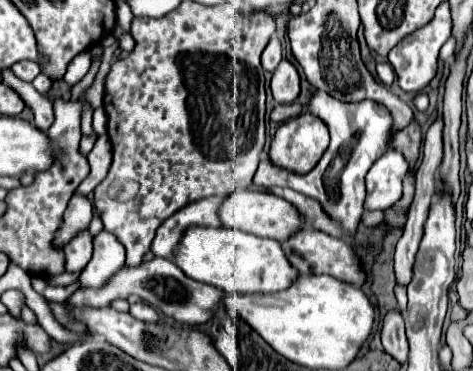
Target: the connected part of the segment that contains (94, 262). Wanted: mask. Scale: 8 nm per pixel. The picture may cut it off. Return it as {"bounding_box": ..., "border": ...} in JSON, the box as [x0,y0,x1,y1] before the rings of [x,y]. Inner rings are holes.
{"bounding_box":[78,230,124,288],"border":[[[102,230],[94,238],[94,256],[78,278],[80,288],[102,288],[116,274],[116,270],[124,266],[124,260],[124,246],[114,238],[114,234]]]}

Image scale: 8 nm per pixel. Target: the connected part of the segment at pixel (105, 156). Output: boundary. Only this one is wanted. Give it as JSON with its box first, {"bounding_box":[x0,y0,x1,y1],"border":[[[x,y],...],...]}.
{"bounding_box":[76,134,112,196],"border":[[[106,134],[98,136],[92,152],[88,154],[88,162],[90,162],[90,174],[78,186],[78,190],[76,190],[78,196],[90,194],[98,186],[98,182],[108,174],[108,168],[110,168],[110,162],[112,162],[112,144],[110,144]]]}

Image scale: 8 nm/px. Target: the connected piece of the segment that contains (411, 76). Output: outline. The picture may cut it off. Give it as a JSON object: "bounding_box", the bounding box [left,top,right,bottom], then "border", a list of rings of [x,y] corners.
{"bounding_box":[388,2,452,94],"border":[[[442,2],[436,10],[434,20],[430,22],[430,26],[424,26],[422,30],[416,30],[414,34],[410,34],[406,40],[398,42],[398,46],[394,46],[394,50],[388,54],[388,60],[396,72],[398,78],[398,86],[404,92],[412,92],[418,94],[424,86],[430,84],[430,80],[436,76],[438,70],[438,54],[442,44],[452,36],[452,16],[450,16],[450,4]]]}

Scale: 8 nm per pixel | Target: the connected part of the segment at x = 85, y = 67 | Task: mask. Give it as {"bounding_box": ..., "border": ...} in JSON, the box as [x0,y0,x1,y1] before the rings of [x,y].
{"bounding_box":[64,50,90,86],"border":[[[85,50],[84,52],[80,52],[80,54],[74,56],[72,62],[68,64],[68,70],[66,70],[66,78],[64,78],[64,80],[66,80],[70,86],[74,86],[76,82],[80,82],[80,80],[86,76],[86,72],[89,71],[90,65],[90,51]]]}

